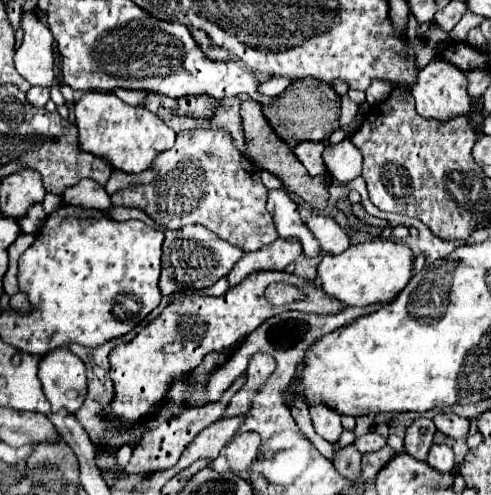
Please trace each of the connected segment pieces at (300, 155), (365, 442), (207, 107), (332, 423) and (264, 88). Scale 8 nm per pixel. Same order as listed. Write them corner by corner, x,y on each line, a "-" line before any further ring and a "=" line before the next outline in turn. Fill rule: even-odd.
305,141
299,143
293,153
297,155
297,159
305,165
305,169
309,171
309,175
323,175
327,173
325,163
323,163
323,151
325,151
325,143
313,143
313,141
=
369,431
369,433
365,433
363,437
357,437
357,439
355,439
355,447
359,449
359,453
377,451
377,449
381,449
381,447
385,447
385,445
387,445
387,439
381,437
381,435
375,433
375,431
=
179,97
179,113
191,117
209,117
217,107
217,99
213,97
=
315,403
309,407
309,413
311,413
311,421
313,421
317,435
327,439
329,443
339,439
343,427
341,427
341,415
337,411
333,411
325,403
=
275,75
268,81
262,83
258,88
258,92
260,94
275,97
282,93
291,83
292,80
288,77

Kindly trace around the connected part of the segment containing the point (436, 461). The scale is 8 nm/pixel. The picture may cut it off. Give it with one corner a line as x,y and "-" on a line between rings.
431,445
427,463
429,463
433,469
441,471
441,473
449,473
449,471
455,467
453,449
451,449
449,445

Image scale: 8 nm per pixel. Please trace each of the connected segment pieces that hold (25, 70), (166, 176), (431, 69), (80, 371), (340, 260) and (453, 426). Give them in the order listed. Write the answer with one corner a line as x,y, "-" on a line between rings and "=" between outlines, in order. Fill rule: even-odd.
33,11
23,13
21,27
23,43
15,53
15,69
31,85
51,87
55,81
51,31
=
225,129
181,131
177,135
173,149
157,155
151,167
155,169
155,179
147,185
131,185
127,189
113,193
111,195
113,205
137,207
137,209
145,211
155,223
159,223
167,229
181,229
189,223
205,225
209,231
217,233
221,239
239,247
241,251
257,251
263,245
273,243
273,239
279,237
275,223
273,223
269,211
265,209
267,187
261,181
261,171
259,171
259,167
255,167
255,163
251,159
247,159
235,147
233,137
=
435,57
423,71
417,87
413,87
411,95
417,103
417,113
427,119
451,119
453,115
465,115
471,107
471,97
467,93
467,73
455,67
453,63
447,63
441,57
=
67,347
53,349
39,363
43,393
53,407
65,407
75,413
87,395
85,363
=
365,241
359,245
351,245
347,251
331,255
325,253
319,267
317,267
317,279
323,287
323,291
343,305
369,305
369,303
385,303
397,297
397,293
409,283
413,277
413,253
407,245
403,243
393,243
393,241
=
439,413
439,415
435,415
433,421
435,421
435,427
441,433
445,433
447,437
461,439
461,437
469,435
469,419
459,417
455,413

